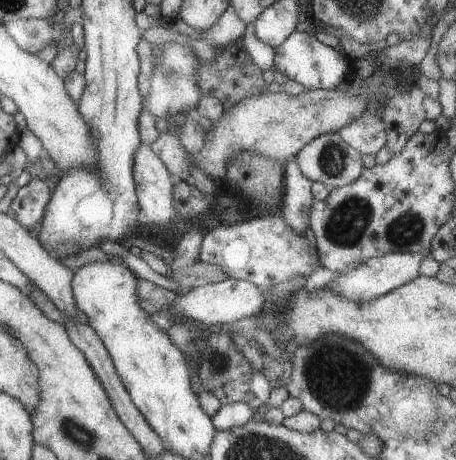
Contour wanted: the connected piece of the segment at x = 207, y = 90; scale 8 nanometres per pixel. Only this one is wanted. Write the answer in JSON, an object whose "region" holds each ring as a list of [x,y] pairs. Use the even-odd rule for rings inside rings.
{"region":[[[242,37],[224,46],[216,44],[216,42],[212,42],[212,45],[215,48],[214,52],[216,54],[213,60],[205,62],[198,57],[196,58],[198,60],[198,68],[196,70],[198,82],[196,84],[202,88],[202,95],[214,96],[214,98],[217,98],[222,103],[223,110],[226,110],[226,108],[238,104],[242,98],[268,93],[268,82],[262,78],[263,71],[252,62],[252,59],[250,62],[248,53],[246,50],[245,52],[242,50],[244,47]]]}

